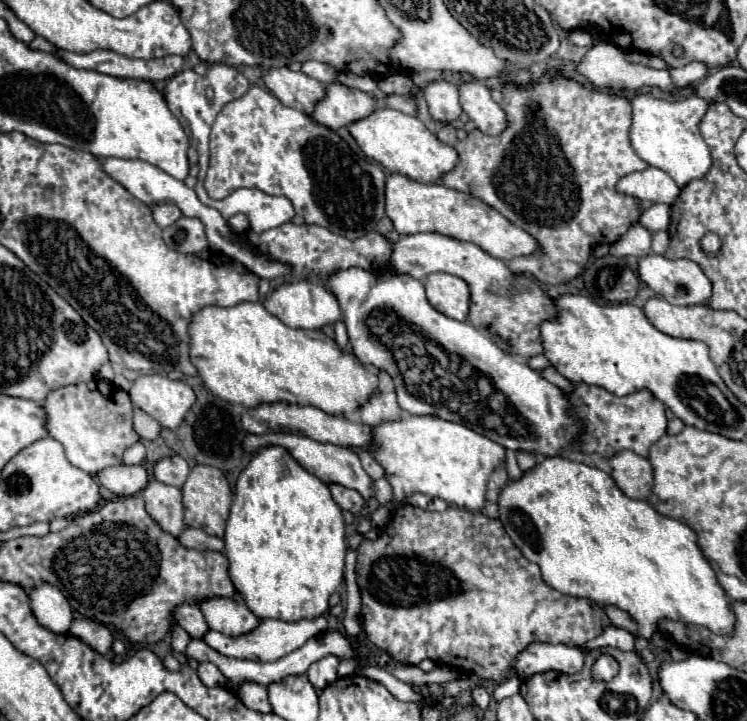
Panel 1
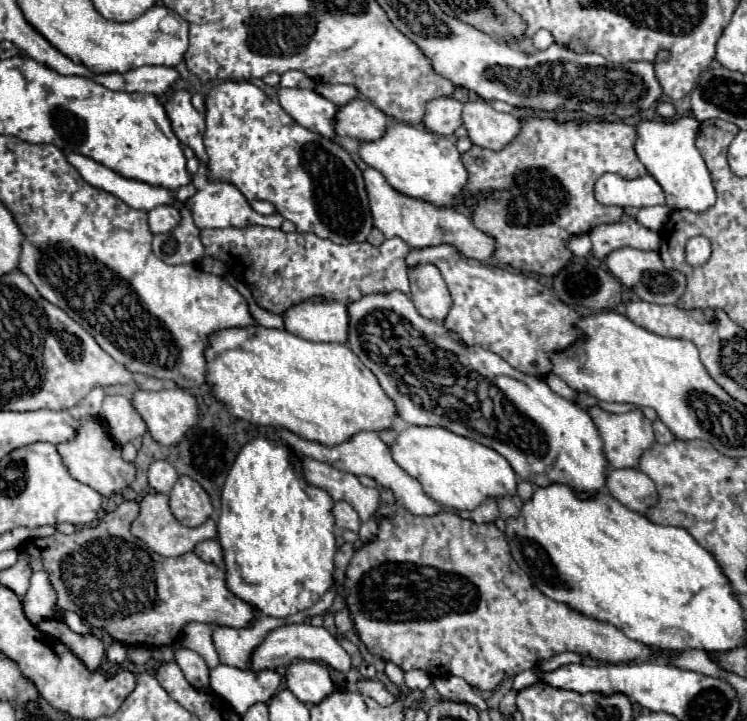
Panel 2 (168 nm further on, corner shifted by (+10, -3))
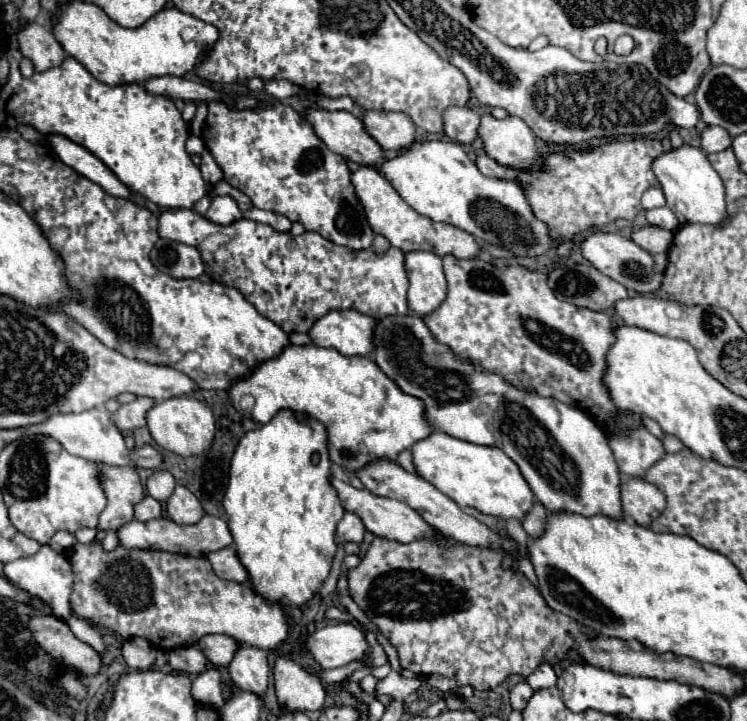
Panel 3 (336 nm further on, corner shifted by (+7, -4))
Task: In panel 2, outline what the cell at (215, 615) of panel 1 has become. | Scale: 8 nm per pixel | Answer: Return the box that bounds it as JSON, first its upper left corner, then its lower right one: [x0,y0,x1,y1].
[214,585,338,669]

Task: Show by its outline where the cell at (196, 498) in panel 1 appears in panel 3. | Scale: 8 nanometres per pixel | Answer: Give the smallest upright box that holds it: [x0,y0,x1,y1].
[167,486,203,524]

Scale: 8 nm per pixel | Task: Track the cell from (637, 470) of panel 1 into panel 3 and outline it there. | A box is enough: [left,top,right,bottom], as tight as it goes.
[621,478,665,526]

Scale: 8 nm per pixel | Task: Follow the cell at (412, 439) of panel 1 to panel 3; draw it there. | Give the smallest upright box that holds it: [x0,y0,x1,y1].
[411,430,535,520]

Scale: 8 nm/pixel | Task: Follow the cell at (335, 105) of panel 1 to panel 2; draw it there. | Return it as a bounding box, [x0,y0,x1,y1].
[336,99,390,141]

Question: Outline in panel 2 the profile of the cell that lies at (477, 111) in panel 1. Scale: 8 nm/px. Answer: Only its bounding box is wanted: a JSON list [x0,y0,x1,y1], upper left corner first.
[462,101,522,151]

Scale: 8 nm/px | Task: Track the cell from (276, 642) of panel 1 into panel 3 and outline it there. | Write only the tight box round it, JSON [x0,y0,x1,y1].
[303,624,369,670]

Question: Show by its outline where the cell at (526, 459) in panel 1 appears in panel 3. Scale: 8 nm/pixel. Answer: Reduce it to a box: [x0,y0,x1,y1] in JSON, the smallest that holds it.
[523,502,547,538]

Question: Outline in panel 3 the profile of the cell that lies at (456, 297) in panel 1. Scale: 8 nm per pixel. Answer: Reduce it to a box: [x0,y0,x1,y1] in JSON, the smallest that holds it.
[405,252,447,316]

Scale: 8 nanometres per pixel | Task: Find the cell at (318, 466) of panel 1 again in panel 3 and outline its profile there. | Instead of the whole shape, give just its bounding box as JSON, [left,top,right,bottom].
[331,476,433,542]

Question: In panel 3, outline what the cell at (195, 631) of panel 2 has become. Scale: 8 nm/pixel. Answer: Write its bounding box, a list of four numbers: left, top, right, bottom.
[195,634,237,668]

